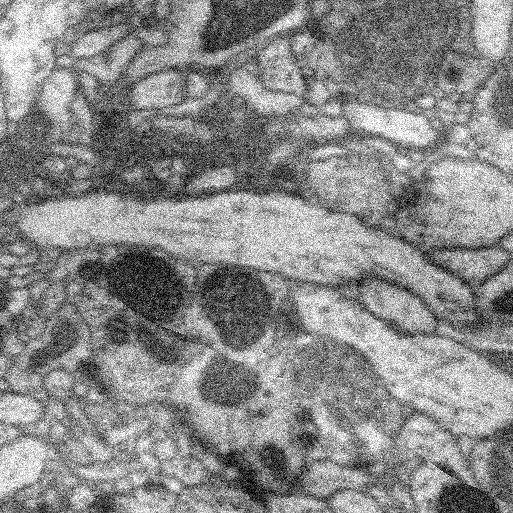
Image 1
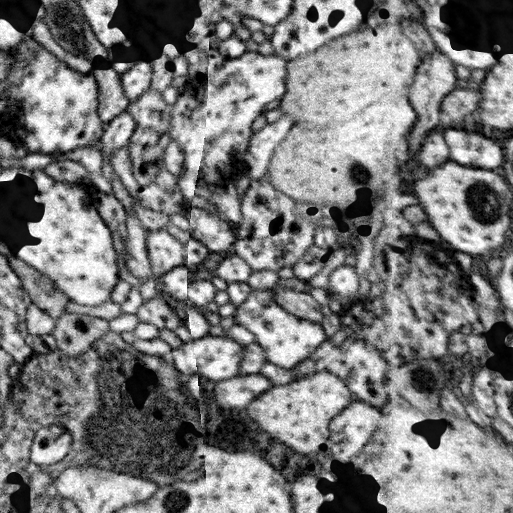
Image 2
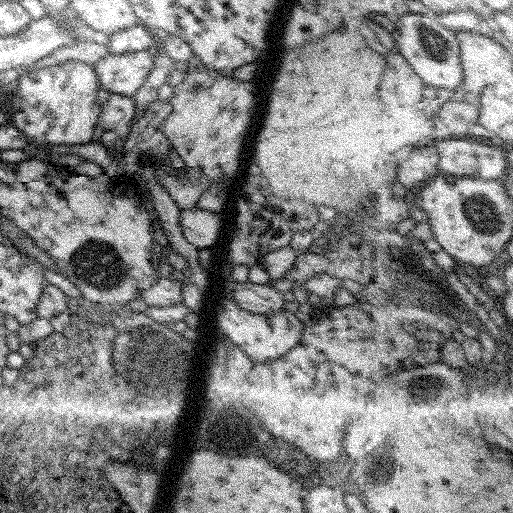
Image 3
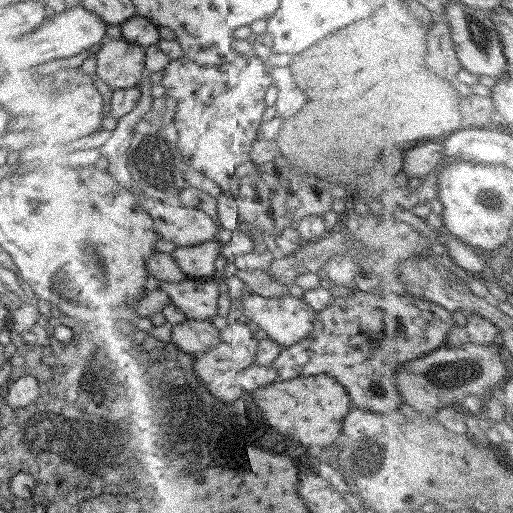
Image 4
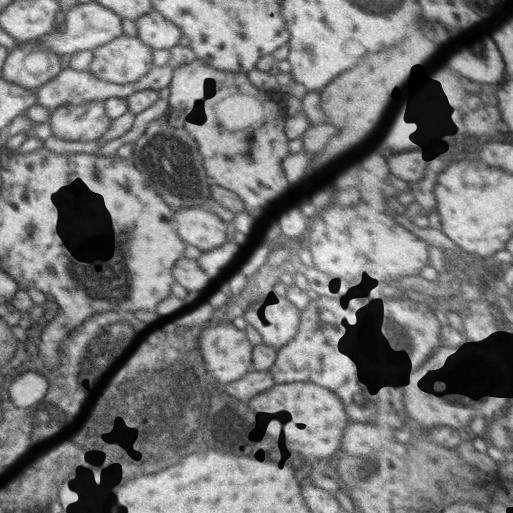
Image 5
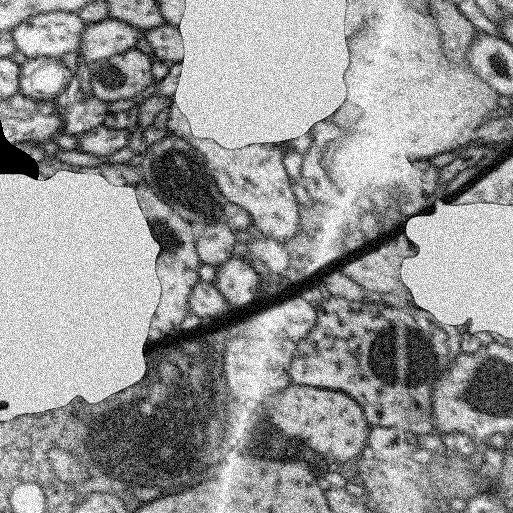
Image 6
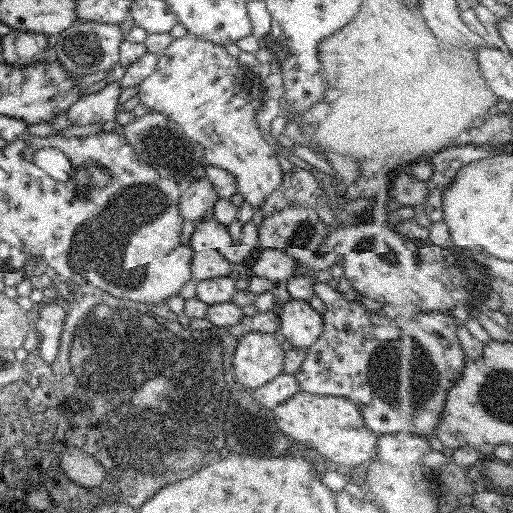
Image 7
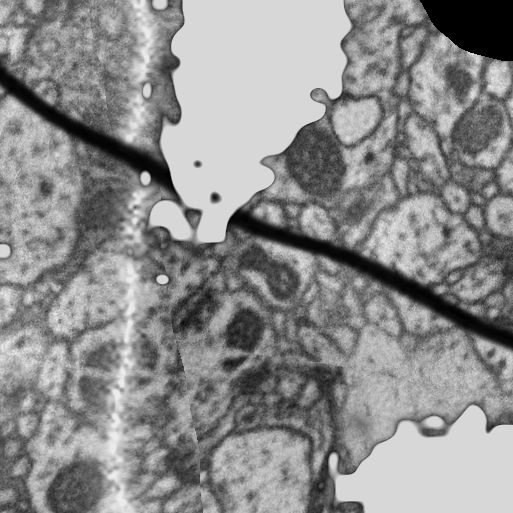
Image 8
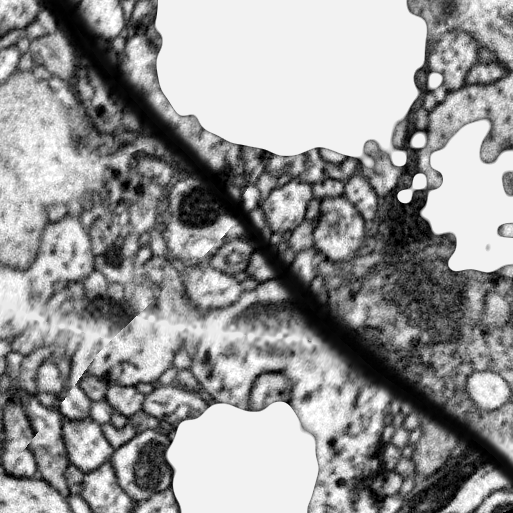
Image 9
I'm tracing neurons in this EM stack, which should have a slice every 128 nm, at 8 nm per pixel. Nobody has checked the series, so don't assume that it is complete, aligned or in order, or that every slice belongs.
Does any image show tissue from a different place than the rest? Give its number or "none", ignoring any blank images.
1

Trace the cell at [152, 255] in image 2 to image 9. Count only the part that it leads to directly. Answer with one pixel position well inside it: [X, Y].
[210, 289]

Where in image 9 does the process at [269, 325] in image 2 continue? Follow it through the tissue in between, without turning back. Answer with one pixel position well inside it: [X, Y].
[286, 208]

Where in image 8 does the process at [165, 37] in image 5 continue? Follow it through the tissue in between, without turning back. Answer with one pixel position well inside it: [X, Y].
[503, 215]

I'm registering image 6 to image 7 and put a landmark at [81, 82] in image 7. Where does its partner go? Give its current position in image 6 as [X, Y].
[106, 108]

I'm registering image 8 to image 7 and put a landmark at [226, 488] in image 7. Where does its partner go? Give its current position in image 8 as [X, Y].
[49, 182]

